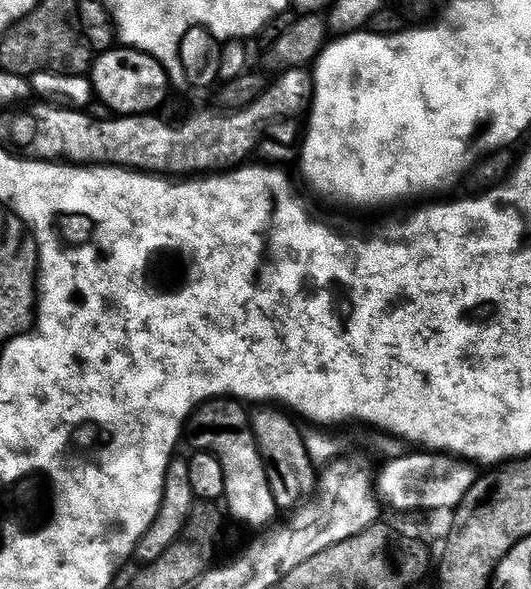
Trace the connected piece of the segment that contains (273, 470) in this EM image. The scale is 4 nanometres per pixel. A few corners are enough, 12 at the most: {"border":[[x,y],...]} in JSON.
{"border":[[277,410],[251,429],[276,509],[317,492],[308,441]]}

